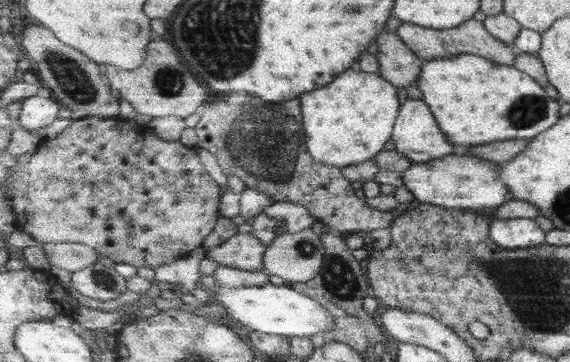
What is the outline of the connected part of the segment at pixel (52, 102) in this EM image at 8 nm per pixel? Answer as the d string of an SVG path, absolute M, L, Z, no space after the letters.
M32 96L23 100L19 124L29 132L52 125L66 114L65 108L53 96L50 98Z

